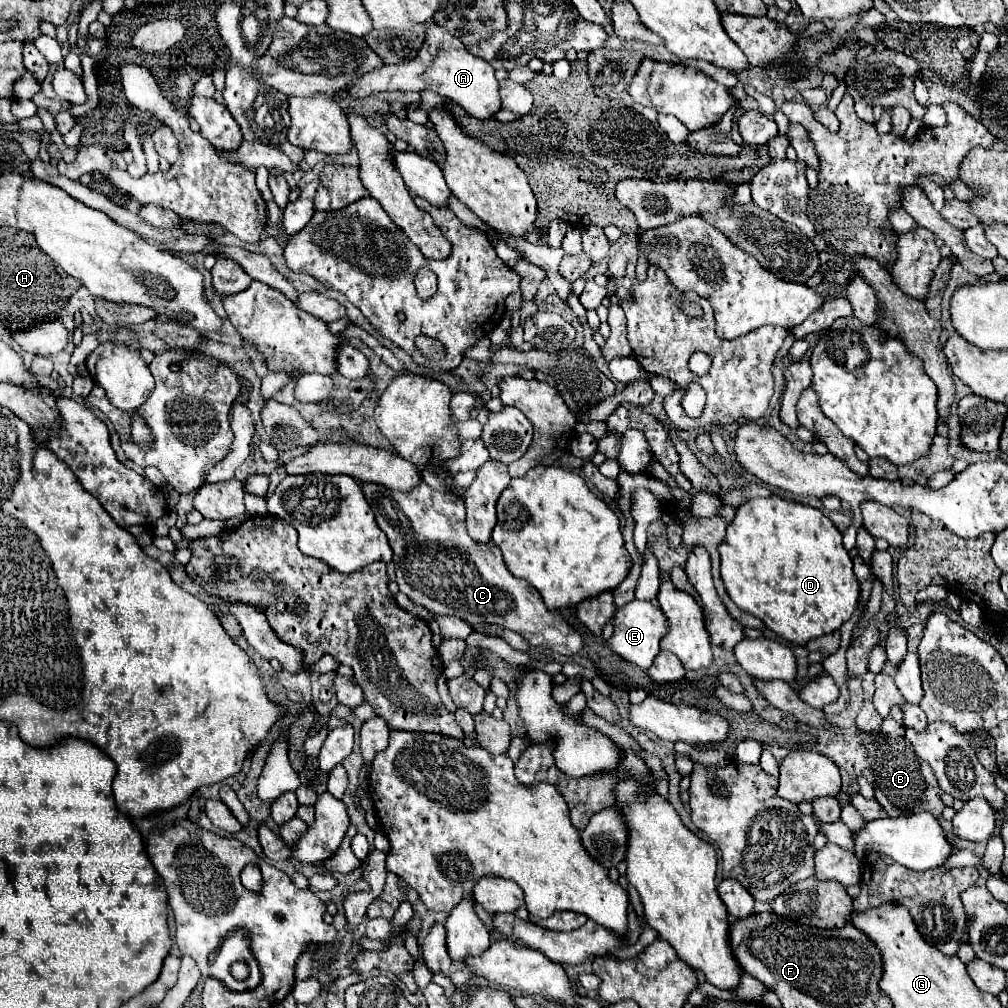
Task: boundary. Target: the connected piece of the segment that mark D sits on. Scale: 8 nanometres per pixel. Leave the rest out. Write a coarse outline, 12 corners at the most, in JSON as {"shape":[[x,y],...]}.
{"shape":[[746,501],[720,545],[730,599],[806,645],[860,597],[834,523]]}

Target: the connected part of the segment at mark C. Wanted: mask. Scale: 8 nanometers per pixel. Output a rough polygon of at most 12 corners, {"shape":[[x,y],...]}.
{"shape":[[424,481],[364,483],[414,603],[562,655],[580,633]]}

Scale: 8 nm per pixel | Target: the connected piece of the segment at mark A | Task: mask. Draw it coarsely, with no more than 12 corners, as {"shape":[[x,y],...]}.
{"shape":[[436,23],[414,59],[346,97],[434,91],[476,119],[502,109],[492,65]]}

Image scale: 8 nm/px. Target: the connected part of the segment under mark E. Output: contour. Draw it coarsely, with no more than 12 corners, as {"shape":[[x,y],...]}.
{"shape":[[634,599],[614,613],[608,645],[648,669],[668,631],[652,603]]}

